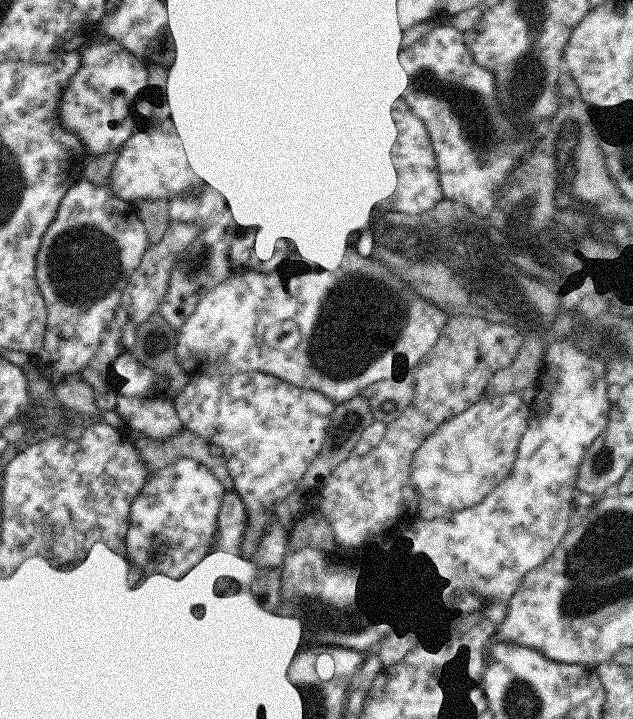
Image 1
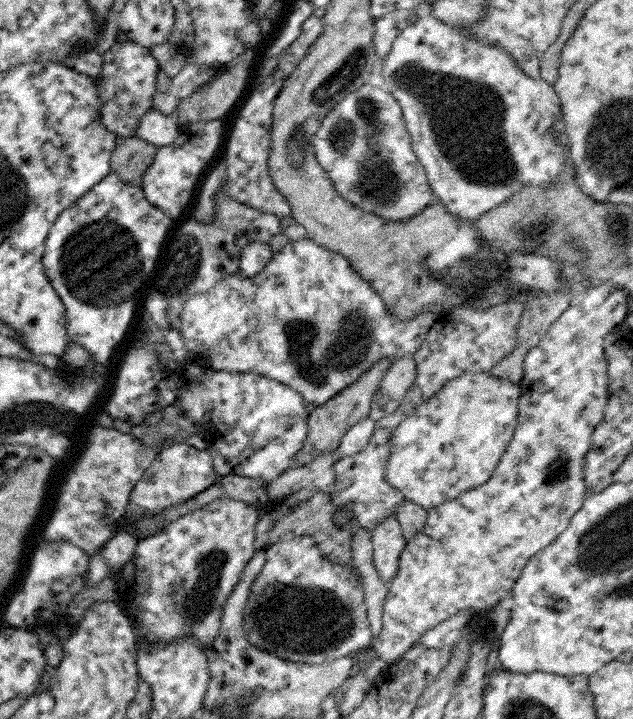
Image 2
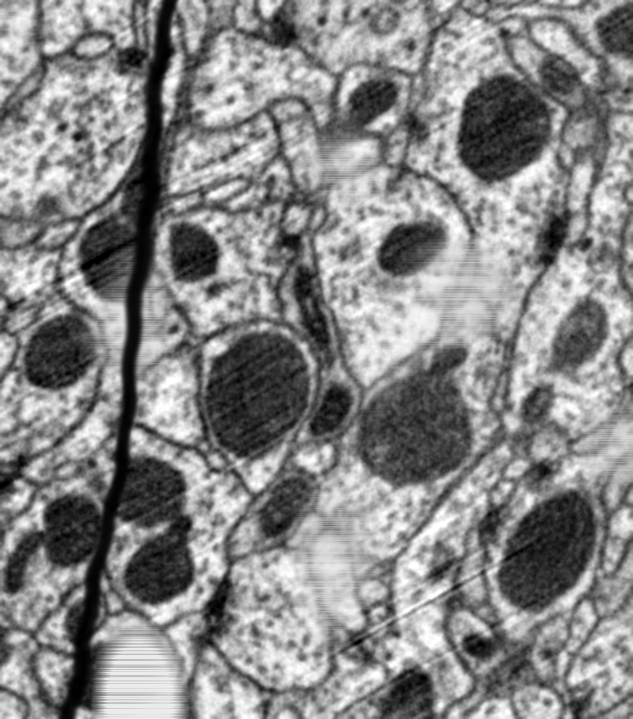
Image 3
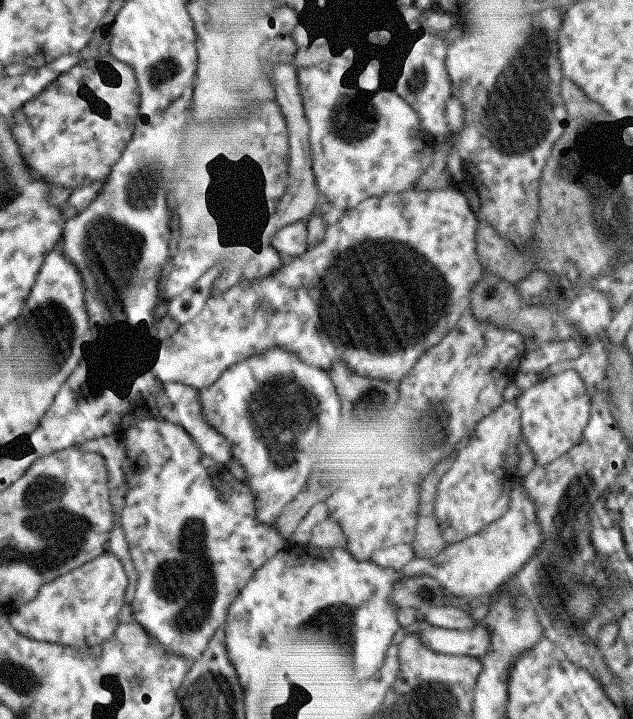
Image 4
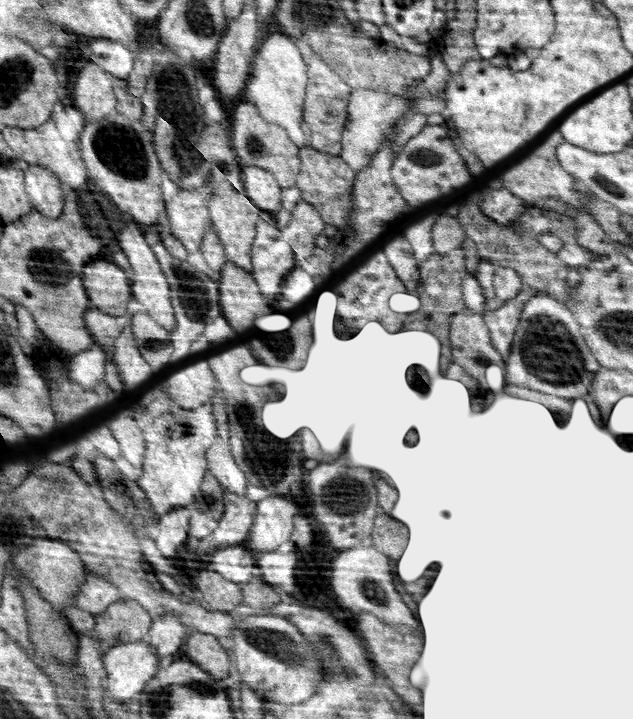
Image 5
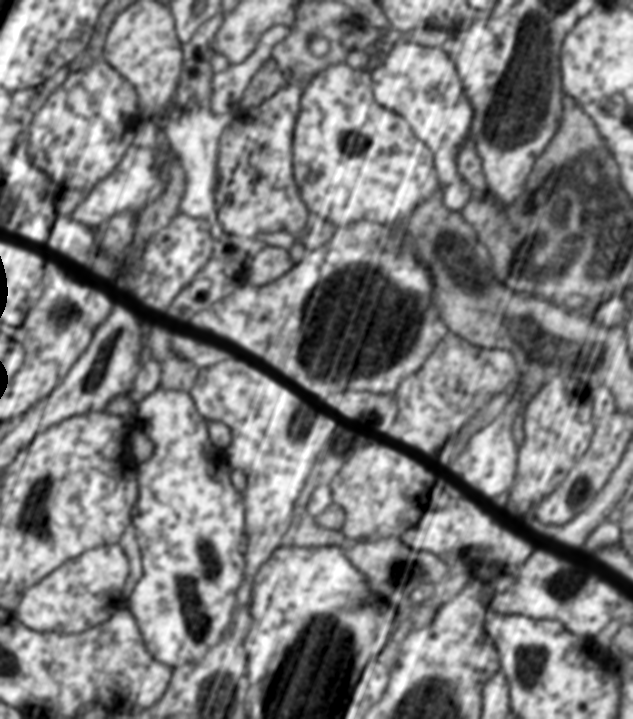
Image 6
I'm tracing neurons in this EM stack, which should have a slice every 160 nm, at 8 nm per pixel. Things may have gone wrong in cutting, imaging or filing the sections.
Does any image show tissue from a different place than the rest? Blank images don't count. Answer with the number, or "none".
5

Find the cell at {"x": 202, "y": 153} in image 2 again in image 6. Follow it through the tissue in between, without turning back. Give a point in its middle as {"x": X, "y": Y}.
{"x": 132, "y": 184}

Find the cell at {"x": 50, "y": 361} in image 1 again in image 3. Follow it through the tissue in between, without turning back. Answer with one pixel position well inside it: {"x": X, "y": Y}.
{"x": 52, "y": 384}

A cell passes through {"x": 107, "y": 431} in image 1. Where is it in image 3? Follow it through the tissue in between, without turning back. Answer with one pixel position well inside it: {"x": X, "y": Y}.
{"x": 64, "y": 537}

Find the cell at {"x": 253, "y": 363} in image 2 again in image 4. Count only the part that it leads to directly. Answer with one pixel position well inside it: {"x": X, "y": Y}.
{"x": 388, "y": 281}

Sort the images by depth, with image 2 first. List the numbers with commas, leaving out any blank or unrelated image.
2, 1, 6, 4, 3

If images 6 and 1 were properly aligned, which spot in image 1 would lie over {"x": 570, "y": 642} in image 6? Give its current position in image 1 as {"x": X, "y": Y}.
{"x": 559, "y": 662}

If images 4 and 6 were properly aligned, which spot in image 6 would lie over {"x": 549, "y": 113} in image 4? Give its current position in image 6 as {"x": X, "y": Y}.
{"x": 544, "y": 122}

